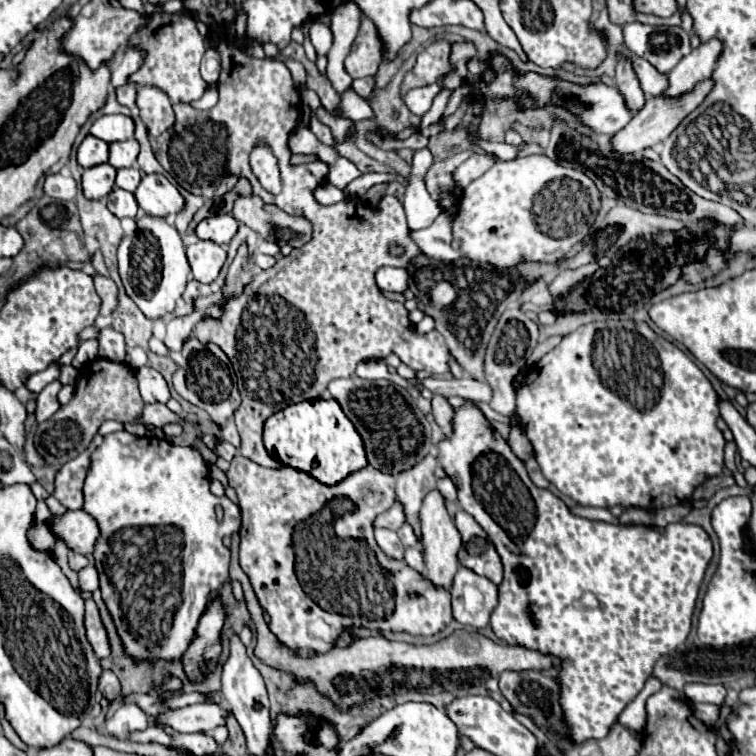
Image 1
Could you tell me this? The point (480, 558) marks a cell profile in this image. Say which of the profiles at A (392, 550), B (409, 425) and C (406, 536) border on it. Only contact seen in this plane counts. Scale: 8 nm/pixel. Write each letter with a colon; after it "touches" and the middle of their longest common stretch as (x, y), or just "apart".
A: apart
B: apart
C: apart

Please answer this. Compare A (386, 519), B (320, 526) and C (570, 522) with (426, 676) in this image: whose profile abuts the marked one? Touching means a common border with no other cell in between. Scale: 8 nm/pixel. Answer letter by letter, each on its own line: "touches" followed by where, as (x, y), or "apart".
A: apart
B: touches (291, 647)
C: touches (534, 650)

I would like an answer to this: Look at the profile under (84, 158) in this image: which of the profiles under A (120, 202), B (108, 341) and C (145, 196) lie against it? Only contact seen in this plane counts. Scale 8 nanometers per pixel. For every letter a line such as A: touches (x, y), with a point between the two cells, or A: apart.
A: apart
B: apart
C: apart

